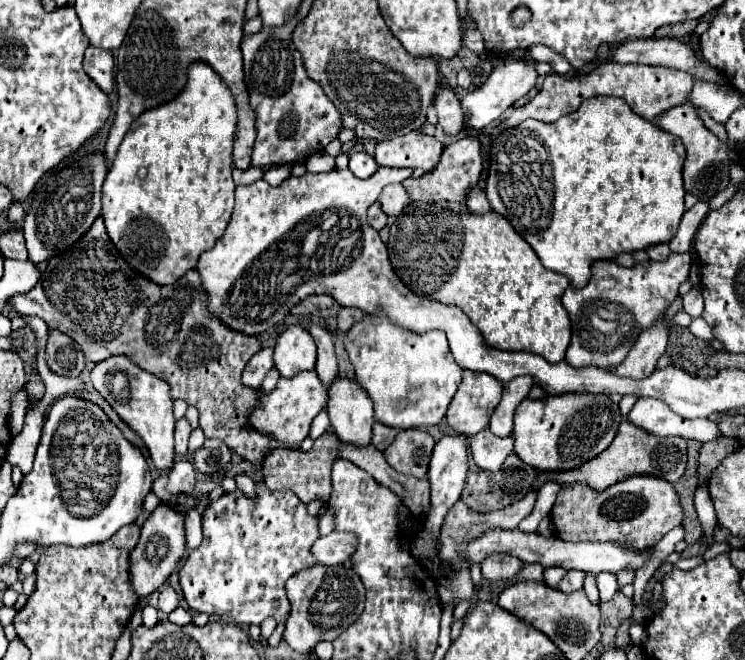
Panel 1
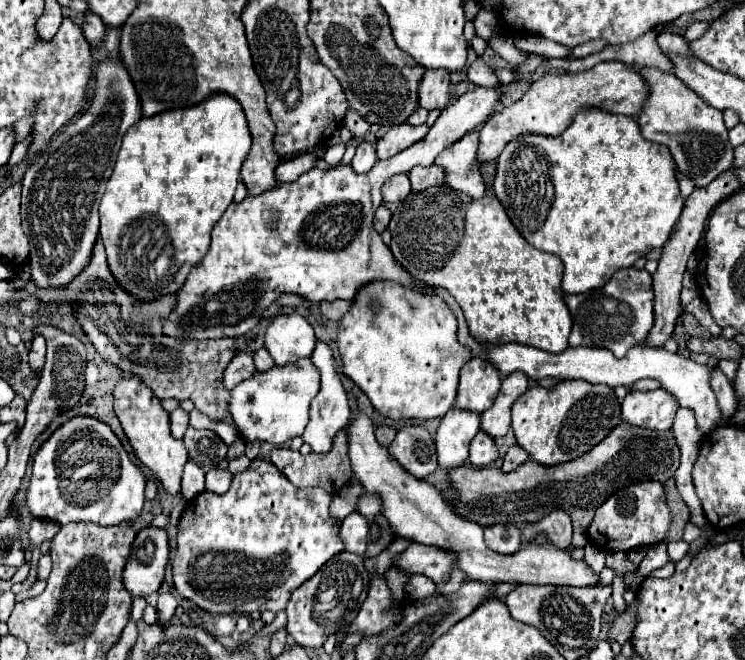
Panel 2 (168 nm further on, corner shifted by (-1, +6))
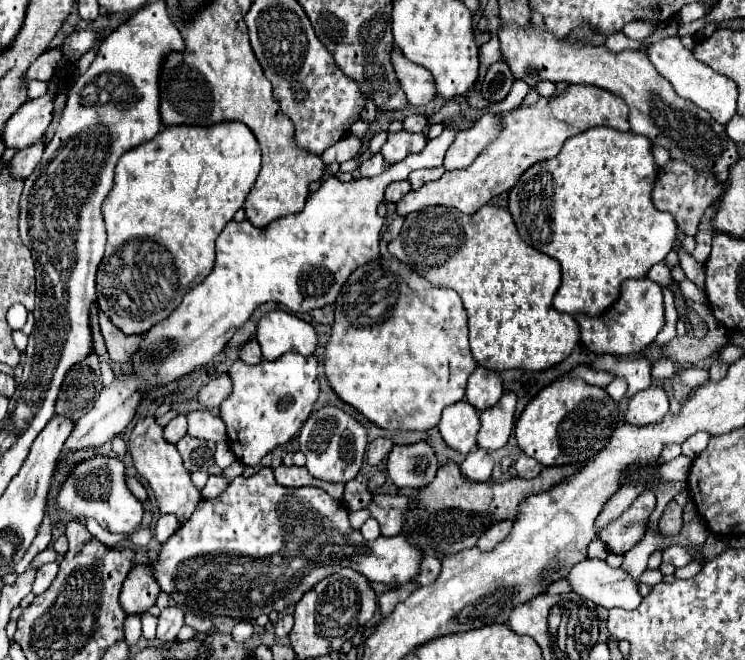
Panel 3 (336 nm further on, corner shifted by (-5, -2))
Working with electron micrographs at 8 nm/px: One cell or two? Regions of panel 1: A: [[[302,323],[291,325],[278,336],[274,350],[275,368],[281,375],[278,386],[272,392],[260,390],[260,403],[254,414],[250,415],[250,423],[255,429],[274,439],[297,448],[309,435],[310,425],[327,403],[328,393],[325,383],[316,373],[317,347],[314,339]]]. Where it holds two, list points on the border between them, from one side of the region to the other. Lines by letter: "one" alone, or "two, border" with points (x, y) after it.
A: two, border (314, 370), (302, 370), (293, 376), (281, 377)

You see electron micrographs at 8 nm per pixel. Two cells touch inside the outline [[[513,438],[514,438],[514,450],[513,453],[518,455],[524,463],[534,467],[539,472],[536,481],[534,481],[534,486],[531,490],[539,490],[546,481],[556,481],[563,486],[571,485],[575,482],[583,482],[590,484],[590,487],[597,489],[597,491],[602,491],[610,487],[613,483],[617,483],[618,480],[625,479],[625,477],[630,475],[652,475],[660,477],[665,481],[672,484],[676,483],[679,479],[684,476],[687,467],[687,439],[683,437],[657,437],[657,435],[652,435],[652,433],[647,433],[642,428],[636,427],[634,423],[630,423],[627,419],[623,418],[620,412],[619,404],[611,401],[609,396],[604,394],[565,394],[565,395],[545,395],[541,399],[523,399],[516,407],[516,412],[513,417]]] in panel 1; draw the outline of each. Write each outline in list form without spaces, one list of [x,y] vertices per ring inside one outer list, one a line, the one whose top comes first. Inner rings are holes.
[[[604,394],[526,398],[516,407],[513,417],[513,453],[538,472],[573,470],[589,463],[612,444],[622,420],[619,404]]]
[[[627,419],[621,421],[618,433],[612,444],[597,457],[573,470],[560,471],[558,473],[539,472],[531,490],[539,490],[546,481],[556,481],[563,486],[575,482],[590,484],[590,487],[602,491],[610,487],[618,480],[630,475],[652,475],[660,477],[672,484],[684,476],[687,467],[687,439],[683,437],[657,437],[647,433],[642,428],[636,427]]]

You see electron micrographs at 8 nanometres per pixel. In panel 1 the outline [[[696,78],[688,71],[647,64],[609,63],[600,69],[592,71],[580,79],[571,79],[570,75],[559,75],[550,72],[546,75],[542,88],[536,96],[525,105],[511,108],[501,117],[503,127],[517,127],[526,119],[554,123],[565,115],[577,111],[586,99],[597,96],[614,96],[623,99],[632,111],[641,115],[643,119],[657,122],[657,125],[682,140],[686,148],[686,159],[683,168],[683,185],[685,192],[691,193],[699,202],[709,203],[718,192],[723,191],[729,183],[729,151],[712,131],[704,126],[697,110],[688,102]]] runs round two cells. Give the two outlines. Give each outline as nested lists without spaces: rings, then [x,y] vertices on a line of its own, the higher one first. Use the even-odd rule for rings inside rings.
[[[609,63],[575,80],[571,79],[570,75],[559,75],[552,71],[546,75],[542,88],[534,98],[518,109],[511,108],[505,116],[501,117],[501,121],[505,128],[517,127],[526,119],[554,123],[565,115],[573,114],[586,99],[597,96],[614,96],[623,99],[623,102],[626,102],[627,106],[643,119],[656,121],[664,111],[687,102],[696,81],[694,75],[688,71],[647,64]]]
[[[688,101],[671,107],[657,117],[657,125],[682,140],[686,148],[686,159],[683,168],[683,185],[685,192],[691,193],[699,202],[709,203],[718,192],[723,191],[729,183],[729,151],[712,131],[704,126],[697,110]]]

